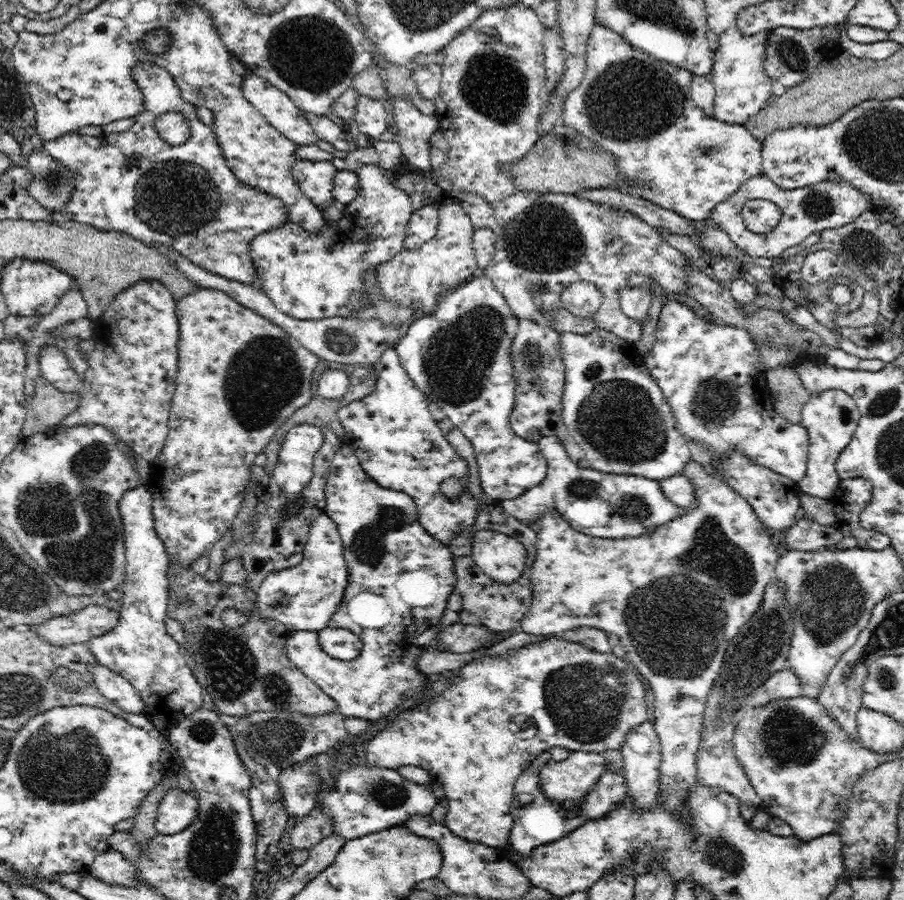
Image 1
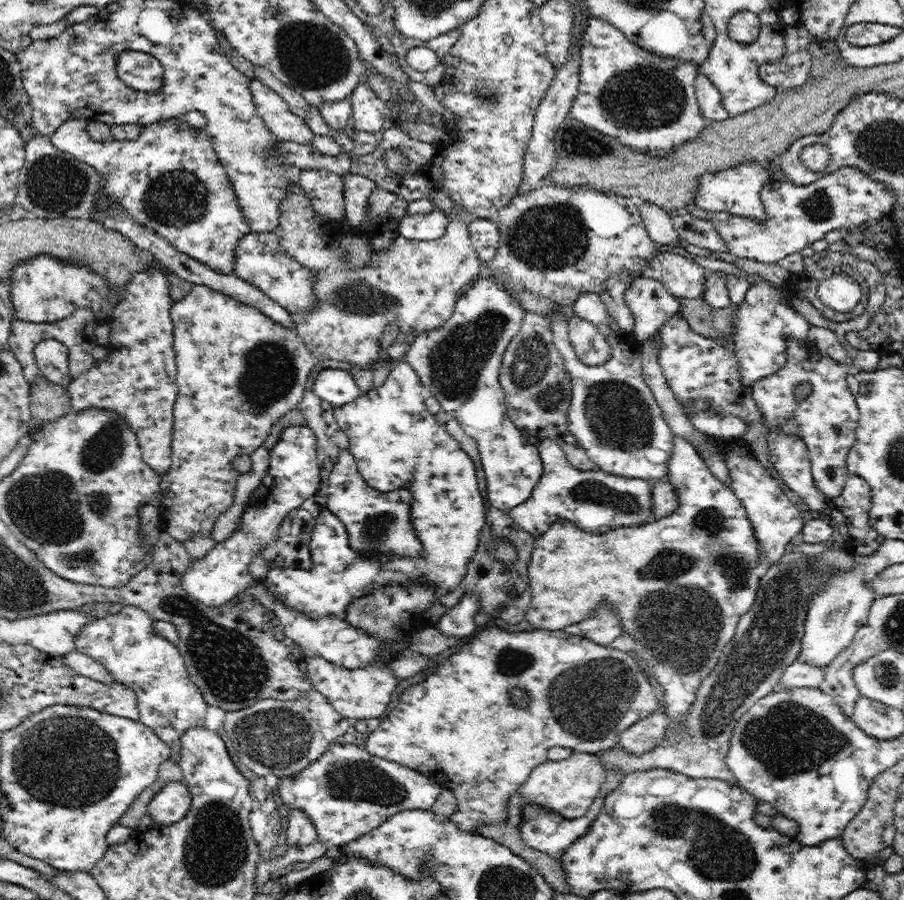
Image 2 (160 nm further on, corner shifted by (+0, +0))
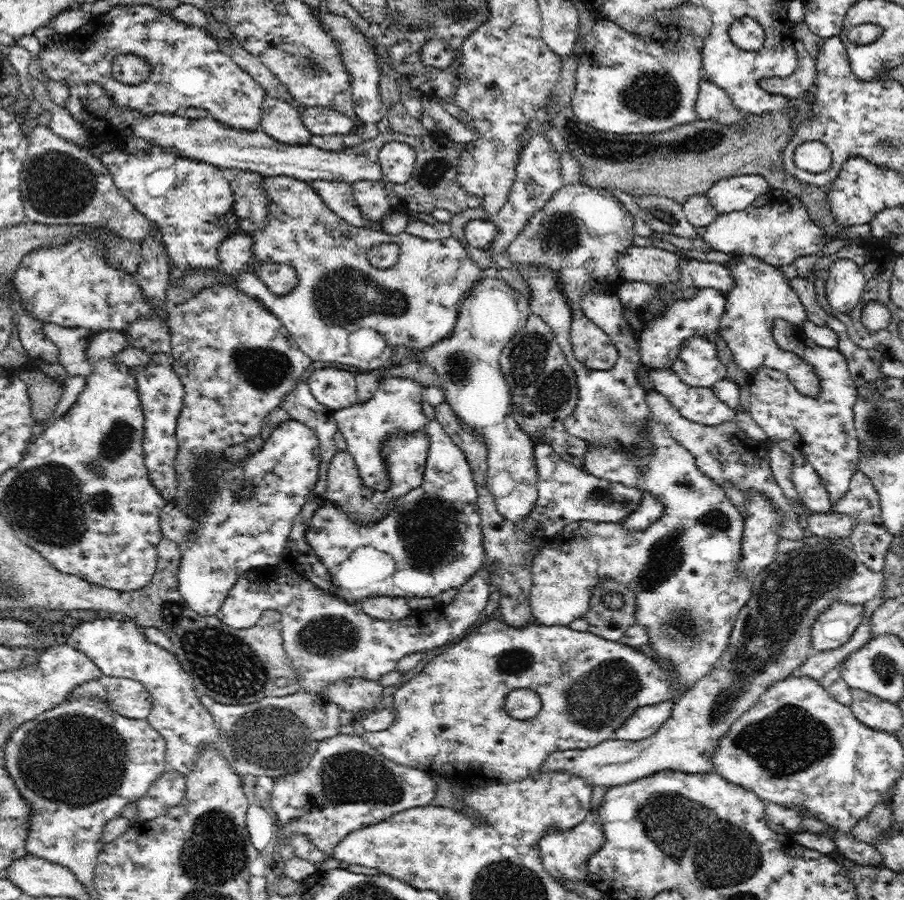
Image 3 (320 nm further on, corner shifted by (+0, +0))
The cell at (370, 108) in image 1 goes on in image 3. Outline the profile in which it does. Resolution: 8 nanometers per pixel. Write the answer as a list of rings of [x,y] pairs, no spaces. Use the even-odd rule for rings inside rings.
[[[330,12],[322,14],[319,21],[323,24],[324,28],[330,33],[330,36],[339,44],[339,51],[347,71],[351,76],[351,91],[353,92],[354,99],[354,112],[355,115],[364,123],[370,122],[384,125],[387,118],[388,107],[381,101],[379,93],[379,82],[381,76],[380,65],[376,61],[376,53],[370,47],[370,43],[366,41],[365,34],[356,27],[352,20],[344,15],[334,15]]]

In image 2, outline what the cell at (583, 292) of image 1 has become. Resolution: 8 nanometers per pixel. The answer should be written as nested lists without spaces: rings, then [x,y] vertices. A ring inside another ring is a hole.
[[[596,293],[580,294],[572,307],[575,319],[594,325],[610,343],[612,352],[606,364],[596,367],[584,364],[571,346],[569,322],[562,315],[551,316],[553,340],[564,359],[572,387],[572,400],[566,418],[570,432],[584,447],[588,458],[603,472],[626,478],[660,480],[668,474],[675,436],[644,380],[641,342],[634,339],[633,332],[621,330],[615,320],[610,319],[604,301]]]

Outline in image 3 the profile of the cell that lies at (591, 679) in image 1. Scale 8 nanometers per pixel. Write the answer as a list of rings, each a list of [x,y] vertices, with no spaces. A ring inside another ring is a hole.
[[[499,617],[496,620],[490,620],[490,622],[482,624],[482,626],[475,626],[476,630],[471,630],[459,643],[452,645],[446,653],[435,656],[425,665],[422,672],[398,688],[396,693],[393,694],[393,706],[395,708],[394,722],[384,731],[364,732],[363,740],[396,764],[420,769],[427,772],[433,778],[442,776],[452,780],[452,782],[461,782],[469,784],[472,787],[485,787],[491,784],[504,784],[524,780],[528,775],[538,772],[542,763],[554,751],[584,750],[585,748],[595,747],[606,740],[614,739],[616,732],[622,728],[626,720],[638,709],[675,700],[672,689],[672,684],[675,684],[675,681],[669,676],[669,672],[663,670],[654,658],[648,657],[636,647],[622,644],[620,641],[606,640],[601,636],[592,634],[592,632],[580,632],[564,625],[546,626],[542,624],[528,624],[516,628],[504,624],[502,620],[498,622],[498,620],[500,620]],[[524,688],[536,692],[541,699],[541,710],[535,718],[530,718],[530,720],[512,718],[505,710],[507,695],[512,690]]]

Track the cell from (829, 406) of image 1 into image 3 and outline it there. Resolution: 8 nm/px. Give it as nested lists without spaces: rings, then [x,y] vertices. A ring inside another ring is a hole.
[[[777,320],[773,334],[782,350],[798,355],[814,367],[816,375],[820,377],[820,392],[816,396],[804,396],[796,390],[786,374],[762,366],[748,380],[751,392],[749,412],[758,426],[764,429],[768,439],[794,442],[795,448],[804,453],[808,463],[820,475],[832,504],[836,504],[848,492],[852,476],[859,471],[860,442],[853,411],[857,401],[855,380],[851,378],[845,356],[837,348],[824,348],[809,340],[802,325]]]

